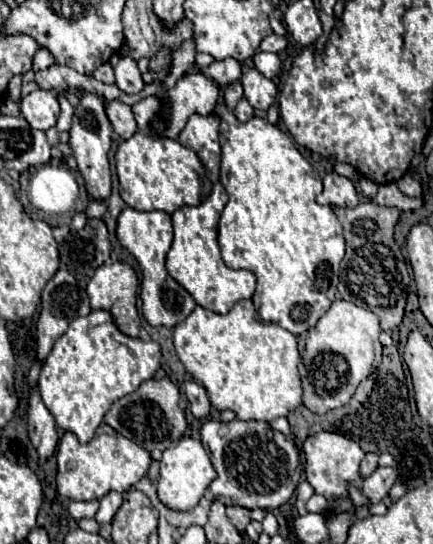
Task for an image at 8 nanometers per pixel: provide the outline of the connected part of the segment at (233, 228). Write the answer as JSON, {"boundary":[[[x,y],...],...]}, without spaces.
{"boundary":[[[225,103],[215,109],[221,117],[219,143],[221,143],[221,183],[227,189],[229,201],[219,219],[219,247],[223,261],[231,269],[249,269],[257,277],[253,303],[263,321],[277,323],[293,335],[309,331],[319,317],[335,301],[339,263],[345,257],[343,227],[329,205],[319,205],[315,197],[321,193],[321,177],[309,161],[295,149],[293,139],[267,119],[251,117],[241,123],[227,111]]]}

